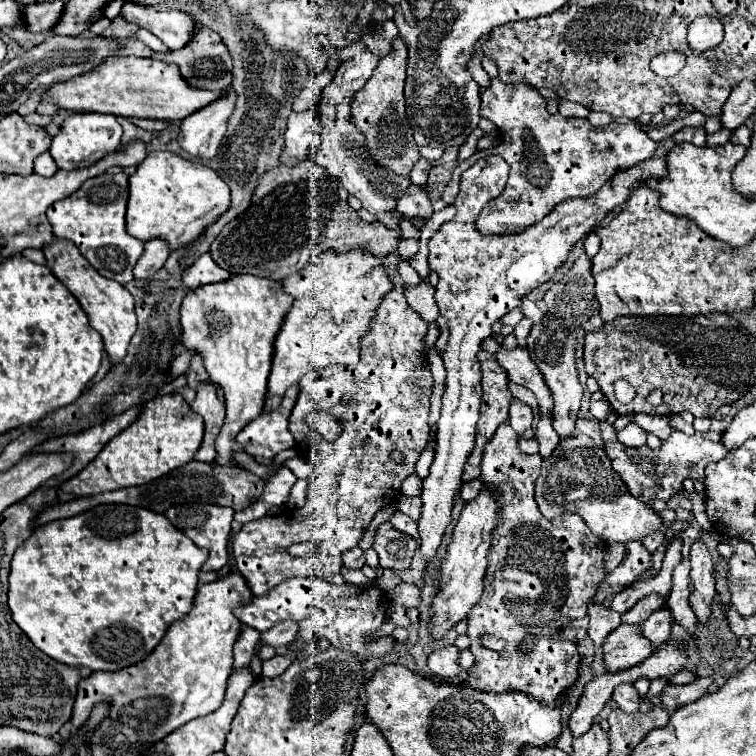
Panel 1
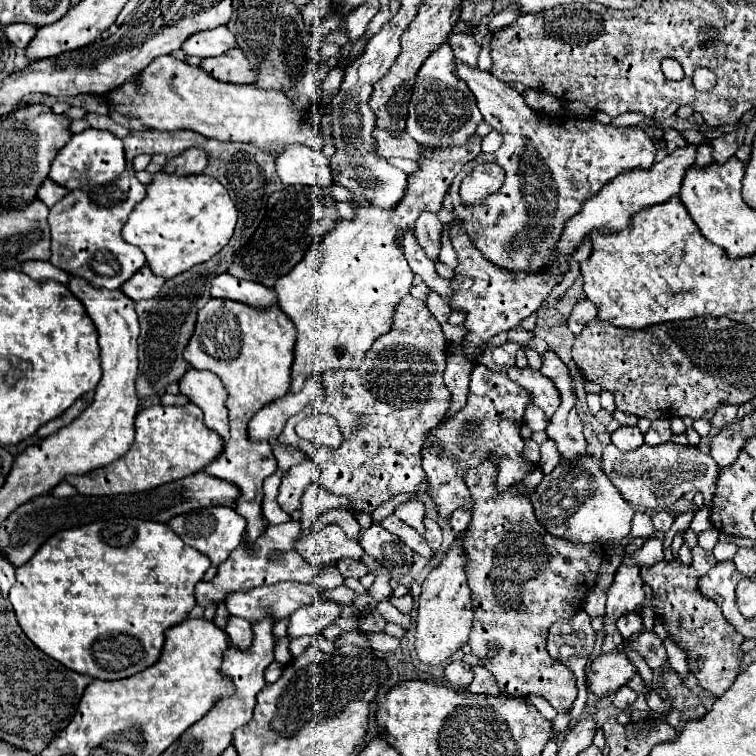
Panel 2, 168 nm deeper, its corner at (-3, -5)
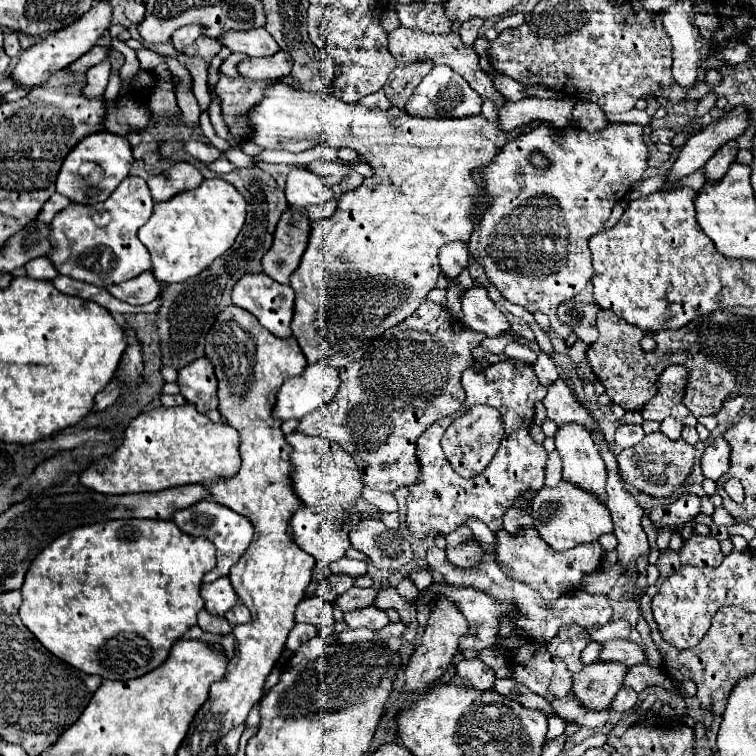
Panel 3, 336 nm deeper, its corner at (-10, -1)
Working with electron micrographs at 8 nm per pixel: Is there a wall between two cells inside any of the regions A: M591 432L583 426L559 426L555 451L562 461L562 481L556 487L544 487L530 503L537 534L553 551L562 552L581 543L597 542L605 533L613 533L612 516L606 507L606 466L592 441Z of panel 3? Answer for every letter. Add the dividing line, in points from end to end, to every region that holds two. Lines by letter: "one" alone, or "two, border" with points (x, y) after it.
A: two, border (562, 481), (564, 480), (585, 490), (605, 504)

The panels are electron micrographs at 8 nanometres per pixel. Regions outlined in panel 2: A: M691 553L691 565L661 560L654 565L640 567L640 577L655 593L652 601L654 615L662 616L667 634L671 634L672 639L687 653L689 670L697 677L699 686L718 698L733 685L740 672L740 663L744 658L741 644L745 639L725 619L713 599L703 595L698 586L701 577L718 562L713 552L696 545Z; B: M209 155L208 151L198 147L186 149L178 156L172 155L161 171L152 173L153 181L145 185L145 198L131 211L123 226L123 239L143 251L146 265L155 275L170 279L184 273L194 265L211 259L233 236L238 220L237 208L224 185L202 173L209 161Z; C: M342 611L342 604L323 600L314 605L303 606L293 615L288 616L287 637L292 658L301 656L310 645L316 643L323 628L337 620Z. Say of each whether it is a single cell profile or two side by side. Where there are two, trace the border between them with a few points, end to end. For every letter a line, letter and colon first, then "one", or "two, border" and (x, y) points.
A: one
B: two, border (162, 170), (173, 173), (201, 173)
C: two, border (316, 637), (311, 634), (302, 634), (290, 640)

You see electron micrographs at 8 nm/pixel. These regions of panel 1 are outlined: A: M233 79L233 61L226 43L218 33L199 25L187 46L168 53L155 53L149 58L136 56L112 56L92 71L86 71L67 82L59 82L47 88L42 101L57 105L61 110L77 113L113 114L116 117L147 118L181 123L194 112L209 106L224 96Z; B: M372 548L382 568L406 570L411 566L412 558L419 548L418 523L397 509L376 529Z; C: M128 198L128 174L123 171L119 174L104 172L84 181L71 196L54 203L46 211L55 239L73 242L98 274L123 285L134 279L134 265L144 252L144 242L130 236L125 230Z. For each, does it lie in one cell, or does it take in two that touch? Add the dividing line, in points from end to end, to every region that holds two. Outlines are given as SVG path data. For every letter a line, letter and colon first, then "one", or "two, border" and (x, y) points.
A: two, border (151, 57), (173, 62), (186, 82), (196, 88), (224, 89)
B: two, border (387, 521), (403, 532), (418, 541)
C: one

